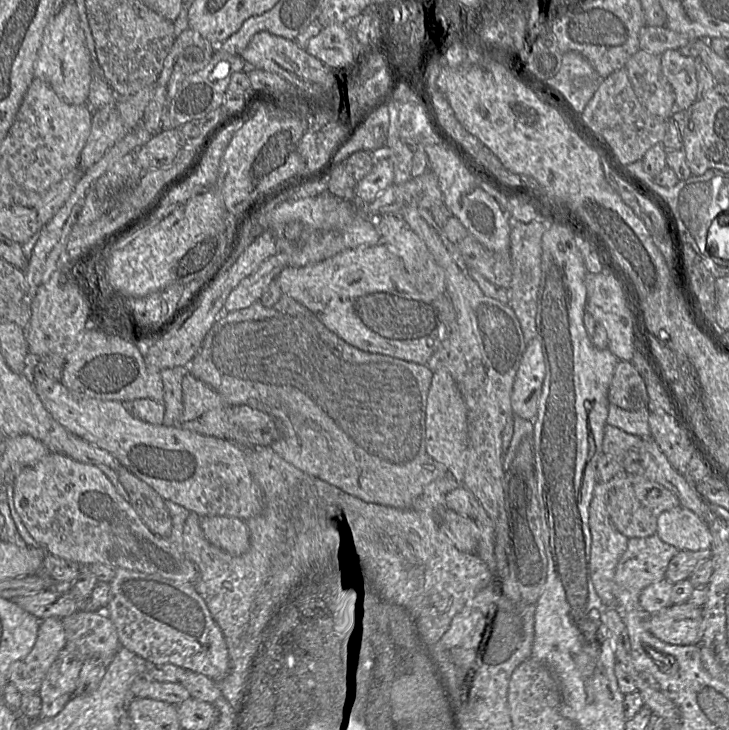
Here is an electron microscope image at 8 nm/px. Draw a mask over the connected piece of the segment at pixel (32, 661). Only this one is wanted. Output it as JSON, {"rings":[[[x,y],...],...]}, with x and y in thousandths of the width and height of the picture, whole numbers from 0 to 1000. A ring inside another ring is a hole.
{"rings":[[[66,845],[53,852],[53,864],[45,889],[32,904],[16,908],[11,919],[12,936],[29,951],[52,951],[64,921],[91,885],[91,870],[84,848]]]}

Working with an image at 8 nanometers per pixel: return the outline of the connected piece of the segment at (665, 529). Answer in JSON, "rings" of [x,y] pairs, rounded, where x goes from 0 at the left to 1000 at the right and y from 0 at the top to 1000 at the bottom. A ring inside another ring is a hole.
{"rings":[[[934,692],[903,707],[898,733],[930,755],[967,753],[975,748],[970,718]]]}

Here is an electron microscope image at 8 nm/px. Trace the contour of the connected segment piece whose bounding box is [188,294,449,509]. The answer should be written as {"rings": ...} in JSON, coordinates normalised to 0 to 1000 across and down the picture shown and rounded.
{"rings":[[[388,403],[370,422],[362,421],[354,411],[340,422],[306,429],[284,456],[258,507],[267,518],[292,532],[313,555],[340,556],[372,570],[383,592],[381,603],[372,612],[392,633],[499,688],[546,697],[564,696],[588,663],[616,649],[613,640],[595,630],[583,615],[583,562],[595,508],[586,500],[501,482],[477,471],[447,449],[418,419],[395,404]]]}

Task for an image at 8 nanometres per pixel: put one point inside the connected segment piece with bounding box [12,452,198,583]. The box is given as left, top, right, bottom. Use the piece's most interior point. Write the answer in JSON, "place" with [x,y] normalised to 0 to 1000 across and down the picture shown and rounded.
{"place":[97,697]}

